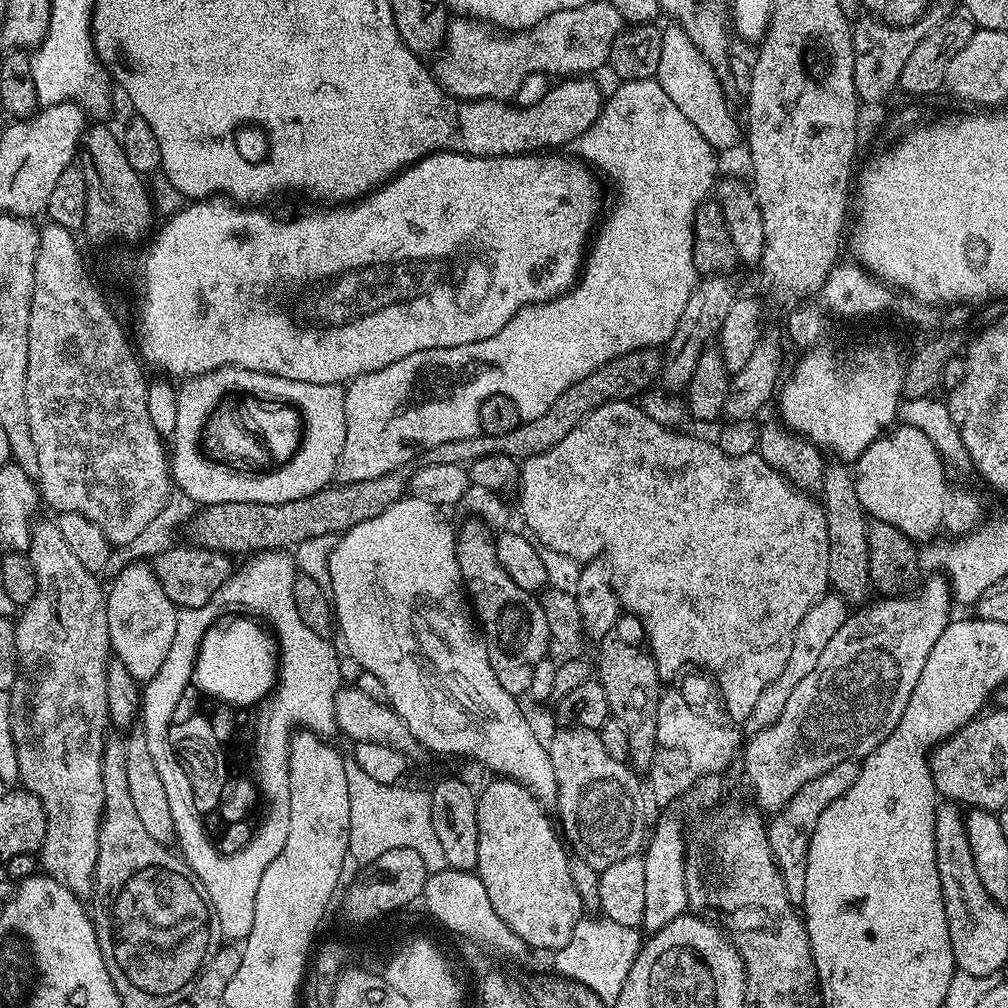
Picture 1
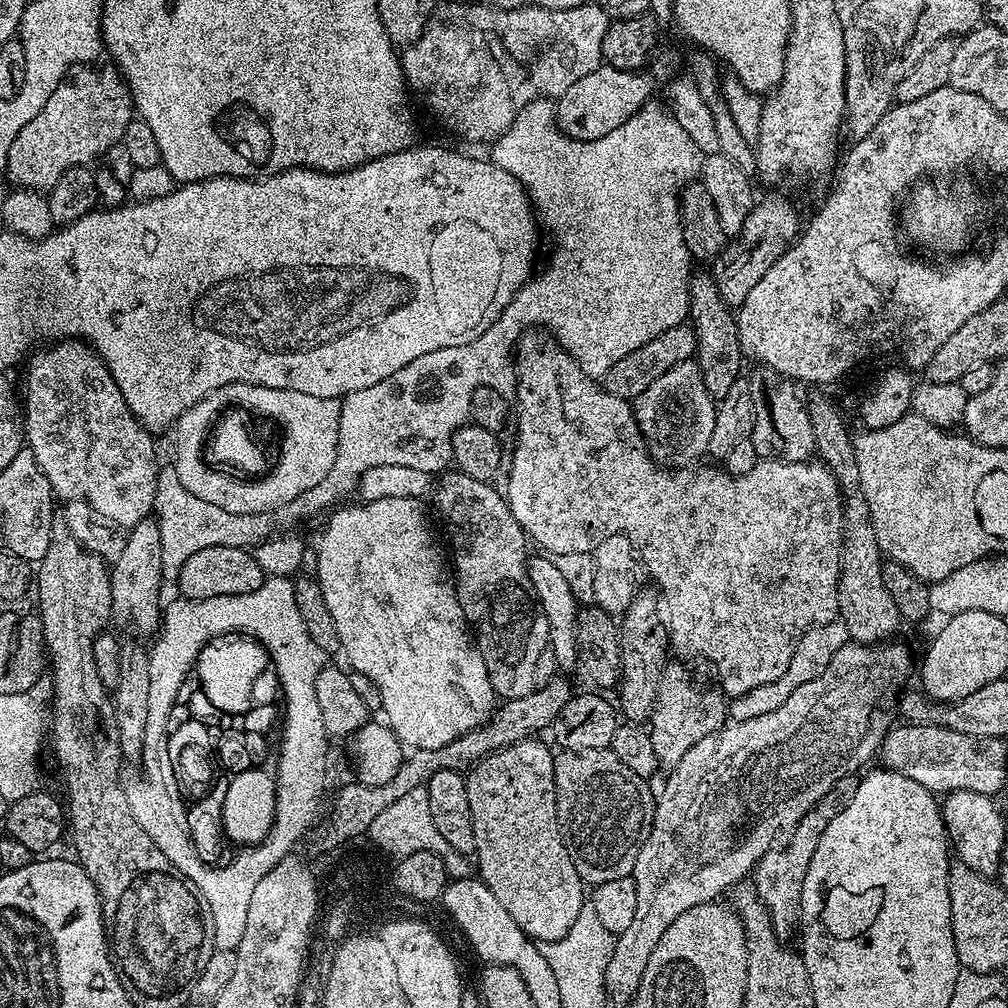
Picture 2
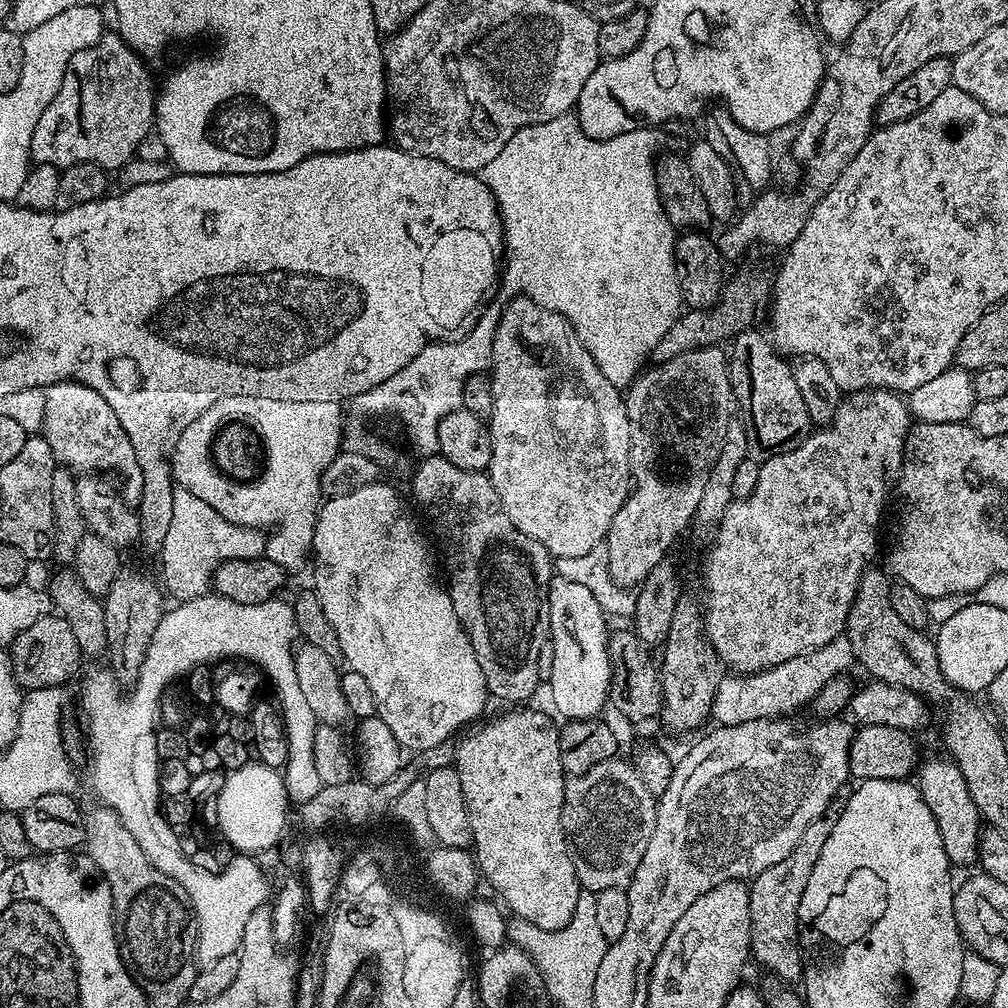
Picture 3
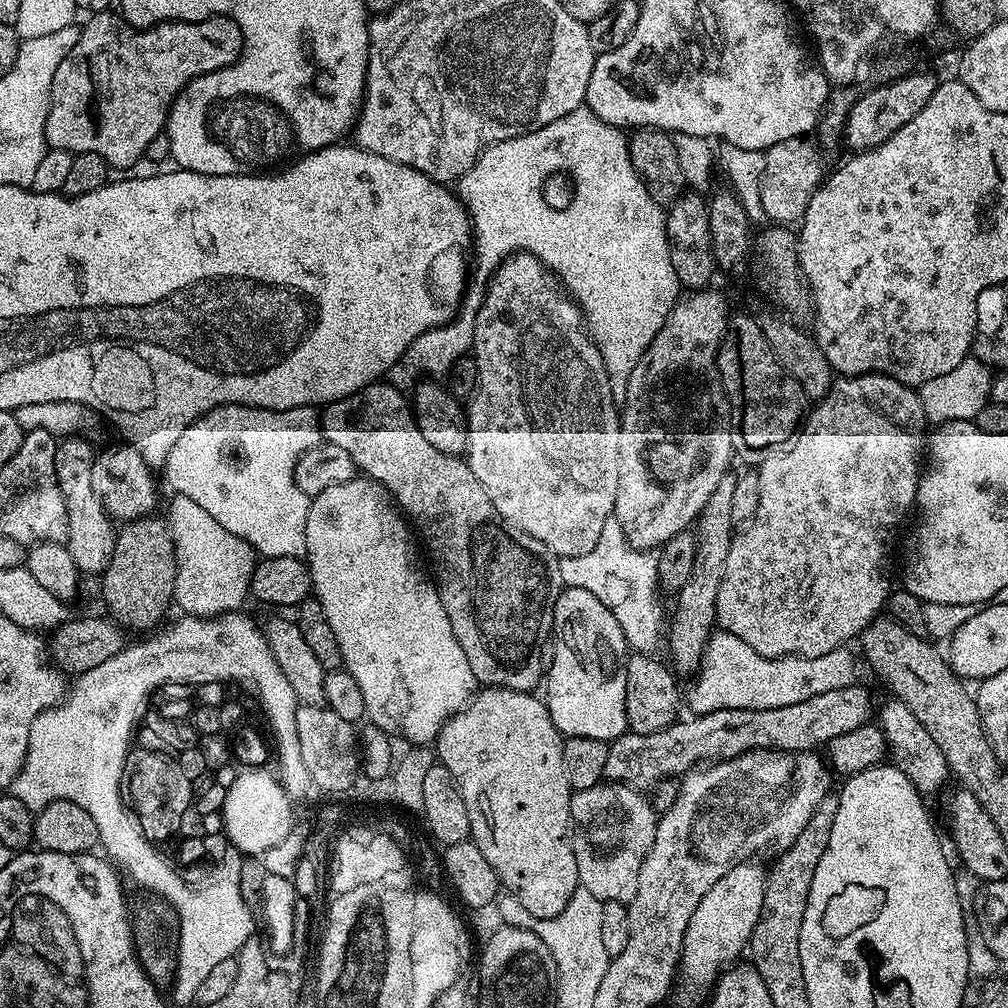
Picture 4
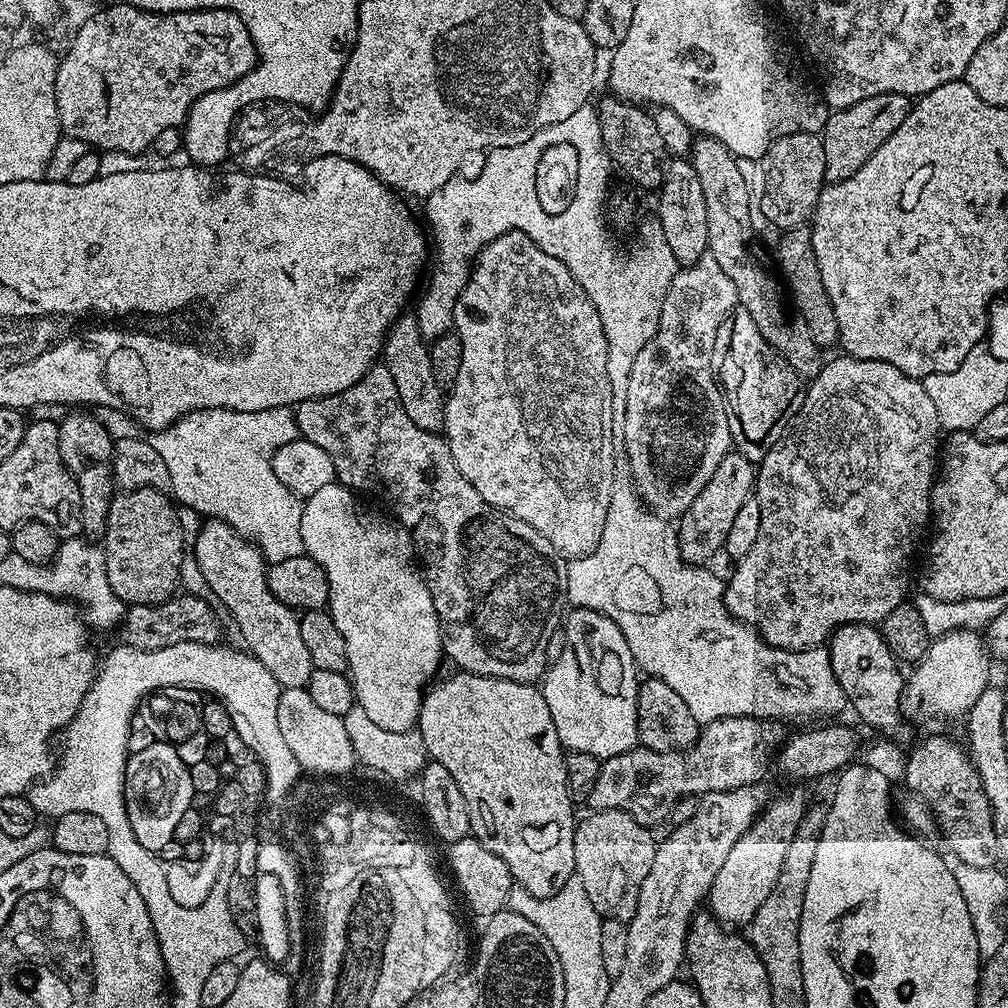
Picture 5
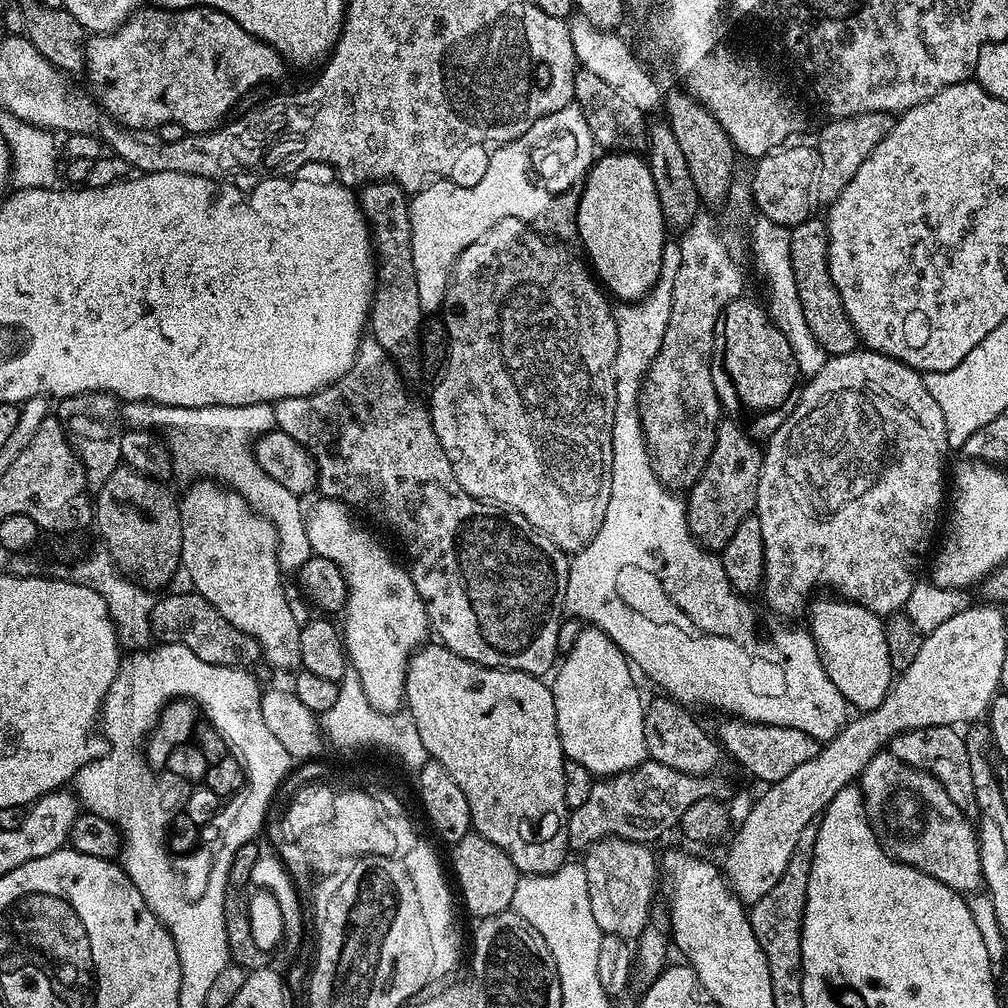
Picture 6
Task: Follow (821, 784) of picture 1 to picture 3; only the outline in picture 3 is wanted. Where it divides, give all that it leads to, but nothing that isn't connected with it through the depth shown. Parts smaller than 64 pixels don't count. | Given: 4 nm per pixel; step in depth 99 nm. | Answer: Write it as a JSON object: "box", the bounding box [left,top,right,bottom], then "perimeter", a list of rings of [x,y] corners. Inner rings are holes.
{"box":[748,783,852,982],"perimeter":[[[851,783],[838,786],[836,797],[826,806],[826,810],[798,838],[794,850],[782,858],[770,870],[762,870],[762,874],[753,876],[748,884],[750,894],[750,934],[752,947],[750,949],[754,960],[757,960],[766,971],[781,982],[799,981],[802,976],[802,961],[800,959],[800,919],[798,910],[802,906],[802,894],[806,894],[806,882],[810,882],[810,873],[814,870],[814,862],[822,855],[822,846],[826,846],[826,838],[830,838],[830,830],[840,817],[844,803],[852,796]]]}

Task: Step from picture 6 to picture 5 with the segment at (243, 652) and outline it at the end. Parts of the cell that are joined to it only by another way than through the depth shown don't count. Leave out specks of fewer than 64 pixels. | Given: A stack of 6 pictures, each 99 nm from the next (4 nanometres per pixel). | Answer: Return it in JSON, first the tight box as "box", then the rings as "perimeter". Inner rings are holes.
{"box":[118,594,221,650],"perimeter":[[[177,594],[161,604],[134,604],[124,613],[118,625],[119,643],[138,650],[162,650],[166,646],[178,646],[178,642],[215,644],[221,639],[220,624],[208,604],[196,594]]]}

